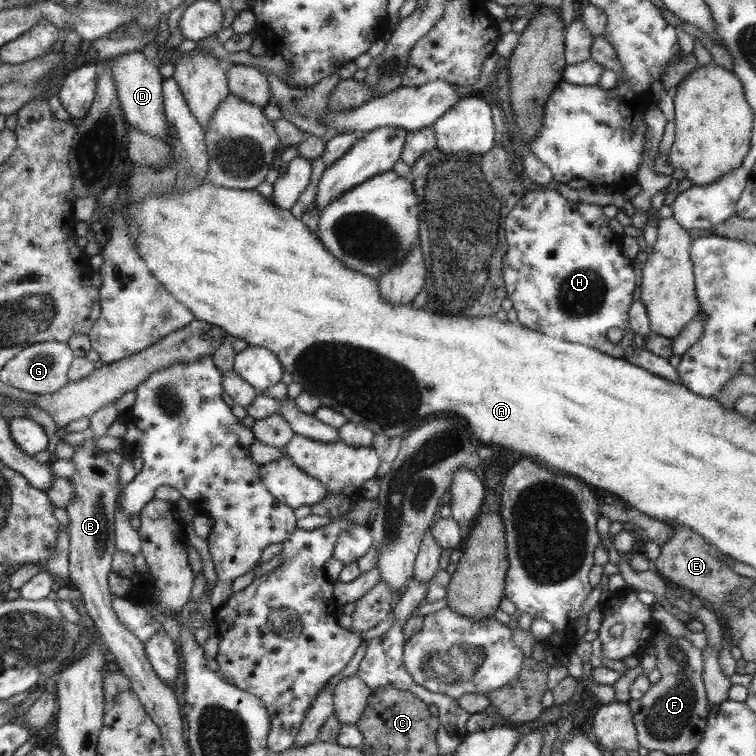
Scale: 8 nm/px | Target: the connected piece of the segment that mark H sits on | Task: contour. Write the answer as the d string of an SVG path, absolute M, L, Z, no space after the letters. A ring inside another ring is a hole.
M553 184L538 187L537 190L530 190L521 200L517 201L515 208L513 208L513 214L509 214L509 218L505 218L505 230L509 230L509 250L505 254L505 272L503 272L503 279L505 281L505 290L508 290L508 298L511 300L513 310L517 316L517 323L520 326L529 328L545 334L547 336L560 338L567 342L574 342L575 344L581 344L585 346L593 347L595 350L602 351L607 355L612 355L613 358L622 358L622 354L625 349L631 346L631 327L627 326L627 310L629 310L629 304L631 304L631 292L635 290L635 274L633 274L633 268L629 264L630 260L627 257L623 258L621 252L619 252L619 237L613 236L611 229L607 228L607 220L603 218L601 214L601 208L595 204L581 204L579 202L569 202L568 199L561 195L557 191ZM609 328L619 328L622 332L621 339L615 344L611 344L607 340L607 330Z

